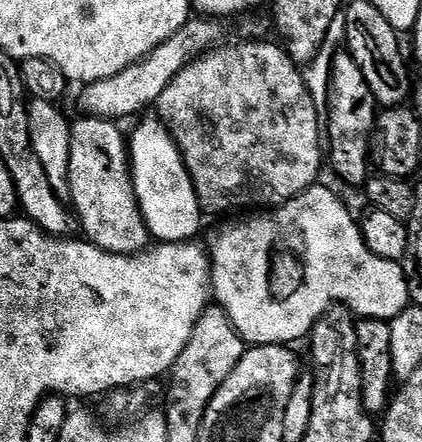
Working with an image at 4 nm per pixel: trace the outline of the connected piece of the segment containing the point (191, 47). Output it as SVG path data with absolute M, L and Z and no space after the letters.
M196 16L190 18L184 24L182 30L174 33L171 38L162 43L146 55L138 63L134 63L126 70L122 70L117 76L111 76L105 80L99 80L97 84L87 85L80 96L80 108L85 117L97 120L123 121L123 116L131 112L140 112L157 103L166 90L166 86L185 68L189 61L203 54L208 49L220 42L216 37L214 28L208 26L208 18Z

